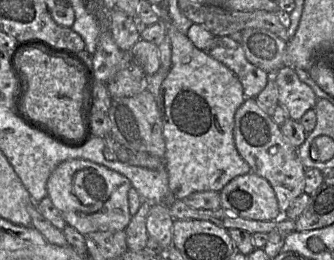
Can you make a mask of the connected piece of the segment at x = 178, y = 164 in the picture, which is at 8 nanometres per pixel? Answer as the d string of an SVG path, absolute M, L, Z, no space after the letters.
M170 17L166 34L171 43L171 68L158 95L158 109L165 140L165 167L171 197L184 200L196 192L220 192L232 179L251 172L248 163L238 153L234 142L234 117L245 101L243 86L226 65L198 49L191 40L176 29Z

